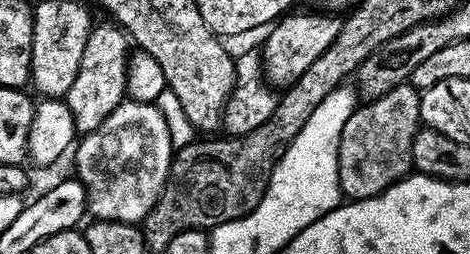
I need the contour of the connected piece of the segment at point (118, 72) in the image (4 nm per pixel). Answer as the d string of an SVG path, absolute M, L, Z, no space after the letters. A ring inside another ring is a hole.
M95 25L84 48L84 60L80 60L80 72L72 80L72 88L66 93L65 103L74 117L74 129L85 136L97 128L107 116L127 97L126 63L128 38L117 25Z

